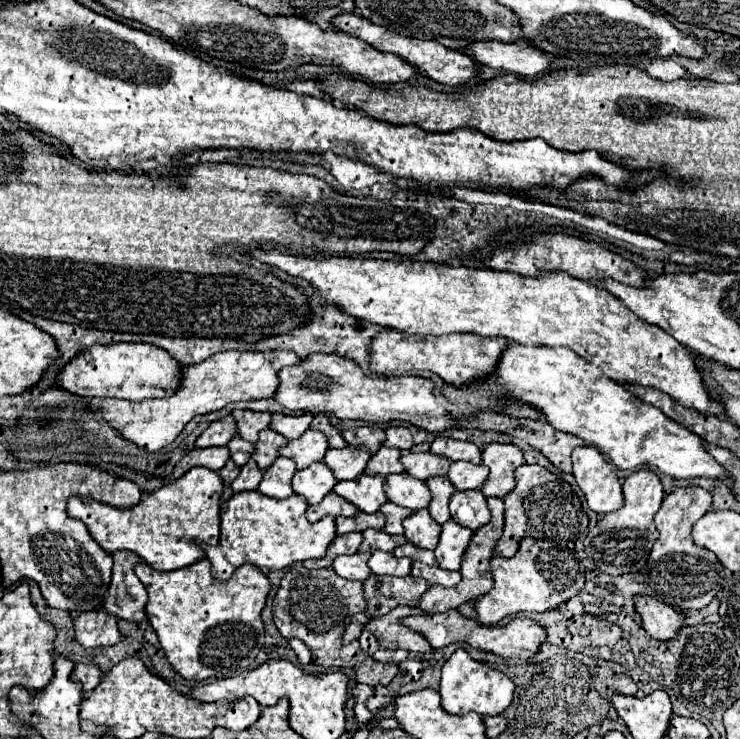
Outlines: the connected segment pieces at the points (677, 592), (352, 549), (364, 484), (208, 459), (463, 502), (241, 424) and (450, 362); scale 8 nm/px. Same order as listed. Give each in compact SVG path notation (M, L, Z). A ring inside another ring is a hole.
M678 487L668 493L656 513L656 529L660 533L646 567L646 583L656 591L656 599L676 607L678 611L706 607L724 585L724 567L714 553L700 549L692 541L692 525L712 507L712 493L702 487Z
M362 533L342 535L336 541L332 541L332 545L328 547L328 553L322 559L308 559L308 561L304 561L304 567L308 567L308 569L330 567L336 557L340 557L340 555L354 555L358 551L360 543L362 543Z
M364 475L356 481L340 481L336 483L334 491L364 513L376 513L388 501L384 491L384 479L380 477Z
M208 447L208 449L192 449L188 455L182 457L182 461L176 465L172 477L178 479L192 467L208 467L212 471L220 471L224 463L230 459L228 447Z
M456 491L450 501L450 513L458 525L468 527L472 531L484 527L490 521L490 511L482 491L472 491L472 493Z
M234 411L238 421L238 435L250 443L256 443L258 433L268 429L272 423L272 413L256 413L256 411Z
M382 331L370 341L370 371L378 375L392 375L396 371L428 369L450 385L462 387L472 379L480 379L496 367L496 359L508 347L504 337L476 337L472 333L452 335L408 335L398 331Z

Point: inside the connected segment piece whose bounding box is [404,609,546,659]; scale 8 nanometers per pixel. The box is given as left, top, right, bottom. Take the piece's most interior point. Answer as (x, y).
(521, 638)

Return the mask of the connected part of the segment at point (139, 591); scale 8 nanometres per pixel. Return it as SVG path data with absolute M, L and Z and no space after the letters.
M116 551L112 557L112 583L106 593L104 609L118 619L136 623L144 621L148 595L144 591L144 585L140 585L140 579L134 575L134 565L140 561L140 557L132 551Z

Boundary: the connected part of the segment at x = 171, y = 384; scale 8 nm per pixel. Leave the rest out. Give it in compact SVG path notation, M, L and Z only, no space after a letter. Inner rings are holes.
M114 343L114 345L92 345L78 353L64 369L56 375L56 387L80 395L80 397L114 397L126 401L146 401L152 397L168 397L180 385L180 365L168 357L162 349L148 343Z

